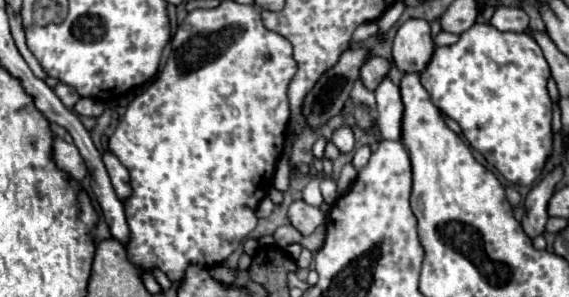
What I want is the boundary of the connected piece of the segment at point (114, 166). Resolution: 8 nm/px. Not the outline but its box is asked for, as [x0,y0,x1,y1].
[103,154,131,202]

